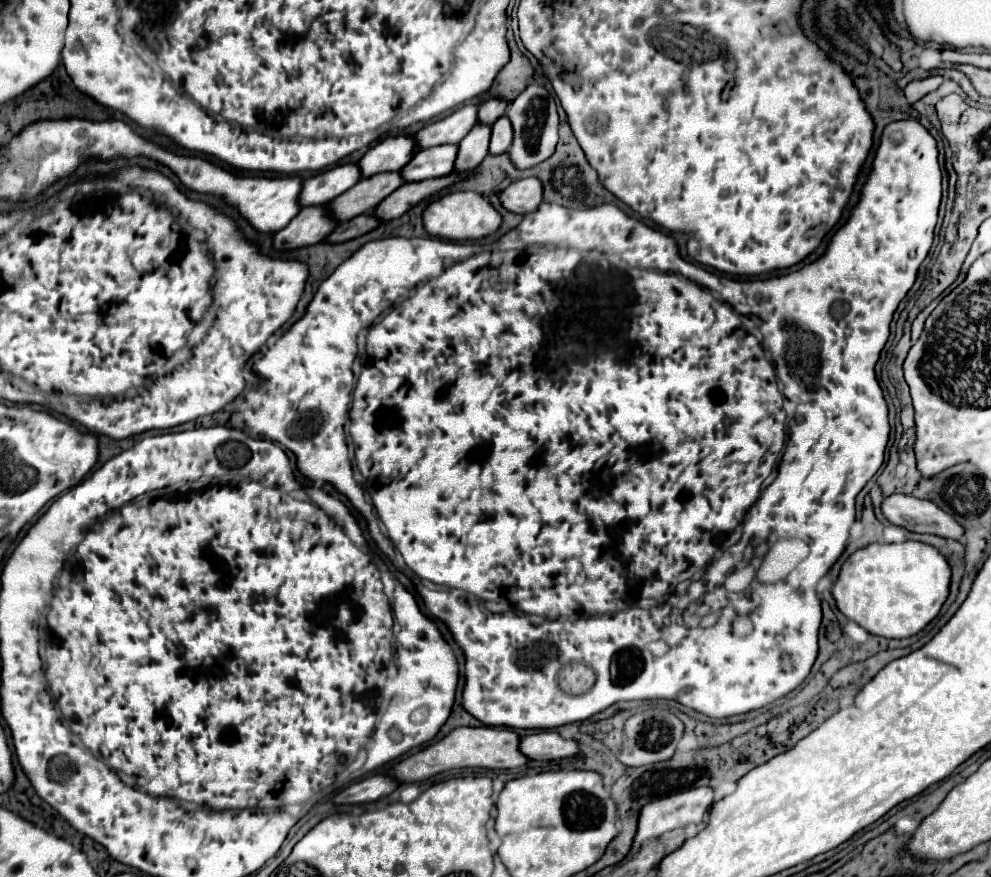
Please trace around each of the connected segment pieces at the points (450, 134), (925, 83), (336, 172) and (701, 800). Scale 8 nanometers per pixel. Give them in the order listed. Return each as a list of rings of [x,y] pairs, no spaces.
[[[467,104],[453,110],[449,116],[431,122],[417,132],[417,144],[421,148],[431,148],[439,144],[459,144],[463,136],[475,126],[475,116],[481,104]]]
[[[927,76],[927,78],[923,78],[923,80],[911,80],[911,82],[905,86],[905,96],[907,96],[907,100],[913,104],[913,102],[917,102],[919,98],[927,96],[929,92],[937,90],[937,88],[941,86],[941,82],[943,82],[941,76]]]
[[[347,162],[347,164],[333,166],[305,180],[299,202],[303,206],[327,204],[335,200],[335,196],[347,192],[347,188],[353,188],[359,180],[361,180],[361,170],[357,164]]]
[[[693,788],[687,792],[671,794],[651,804],[645,804],[639,812],[637,834],[631,846],[631,854],[635,854],[643,840],[657,838],[669,830],[683,828],[685,824],[699,824],[713,802],[711,788]]]

